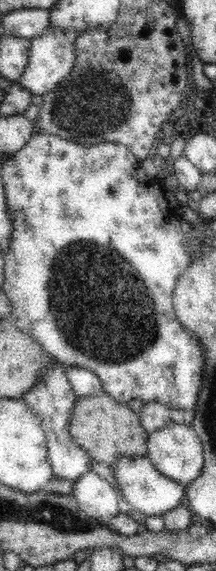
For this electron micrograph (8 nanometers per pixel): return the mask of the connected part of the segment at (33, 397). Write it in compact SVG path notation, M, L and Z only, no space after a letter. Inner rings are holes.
M62 363L52 366L51 370L44 374L43 377L40 377L35 385L36 387L32 391L28 391L22 400L35 411L42 421L43 429L46 433L48 456L54 473L53 476L60 479L68 479L73 483L78 482L82 474L87 474L88 471L91 471L92 458L71 439L69 433L72 413L74 413L78 397L67 378L67 368Z

